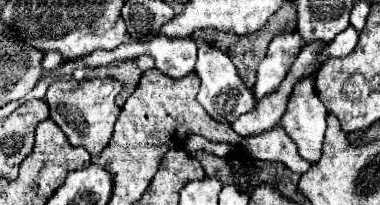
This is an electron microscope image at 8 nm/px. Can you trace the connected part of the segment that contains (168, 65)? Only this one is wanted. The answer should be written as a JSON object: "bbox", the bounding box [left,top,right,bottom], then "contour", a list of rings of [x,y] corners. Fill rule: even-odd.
{"bbox":[45,37,197,79],"contour":[[[155,37],[151,41],[133,41],[133,43],[123,43],[119,45],[117,49],[113,51],[95,51],[91,55],[87,55],[87,59],[77,59],[77,61],[67,61],[63,67],[55,69],[55,71],[45,71],[45,75],[51,75],[51,77],[63,77],[63,75],[71,75],[73,67],[75,65],[85,65],[85,67],[101,67],[101,65],[107,65],[107,63],[113,63],[113,61],[121,61],[121,59],[135,59],[139,55],[151,55],[157,63],[157,69],[173,79],[181,79],[181,77],[187,77],[191,73],[195,73],[195,61],[197,61],[197,45],[191,37],[187,39],[167,39],[167,37]]]}

